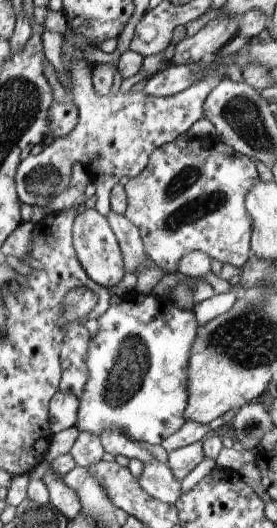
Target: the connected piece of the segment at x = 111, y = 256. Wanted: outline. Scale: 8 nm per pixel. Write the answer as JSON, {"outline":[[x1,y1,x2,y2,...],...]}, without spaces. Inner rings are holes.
{"outline":[[86,208,85,211,79,213,78,218,74,221,73,231,74,249,77,251,78,259,86,273,99,285,107,288,117,285,123,279,126,267,123,267,122,248,109,219,101,215,95,208]]}

